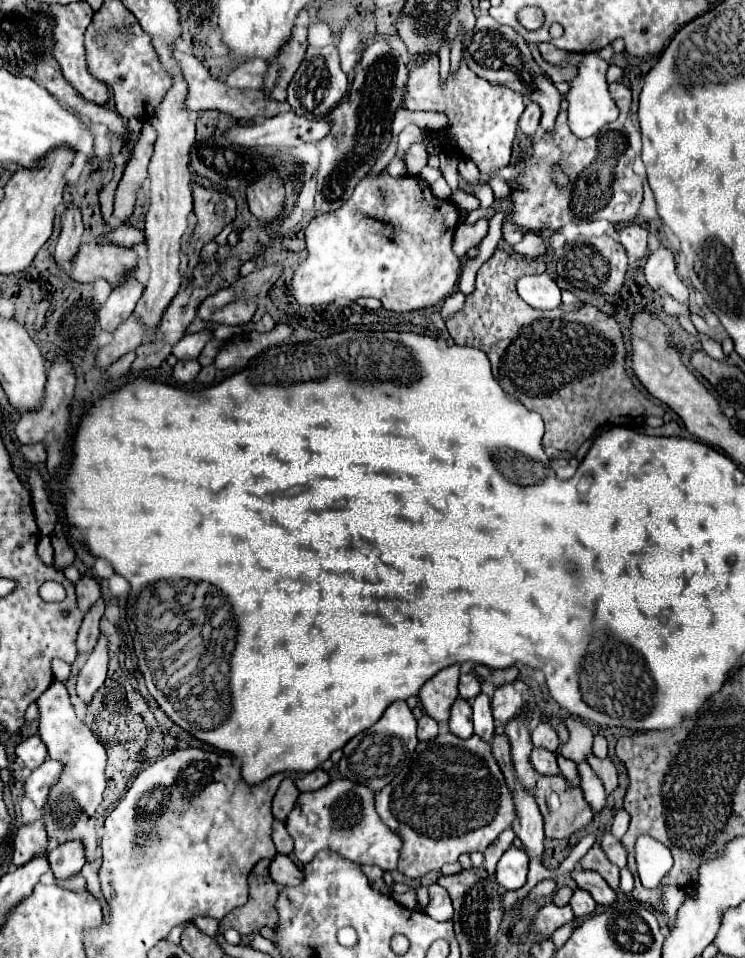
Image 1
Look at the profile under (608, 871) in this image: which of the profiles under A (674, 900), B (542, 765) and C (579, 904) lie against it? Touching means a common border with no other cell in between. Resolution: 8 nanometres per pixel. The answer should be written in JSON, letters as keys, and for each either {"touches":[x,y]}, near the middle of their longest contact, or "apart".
{"A":"apart","B":"apart","C":"apart"}

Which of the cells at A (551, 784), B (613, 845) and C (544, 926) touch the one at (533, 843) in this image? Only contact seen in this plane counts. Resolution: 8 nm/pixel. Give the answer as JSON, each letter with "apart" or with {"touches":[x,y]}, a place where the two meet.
{"A":{"touches":[543,828]},"B":"apart","C":"apart"}

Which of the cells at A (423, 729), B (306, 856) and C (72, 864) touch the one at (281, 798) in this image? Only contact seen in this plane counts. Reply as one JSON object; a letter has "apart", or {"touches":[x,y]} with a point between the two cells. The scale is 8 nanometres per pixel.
{"A":"apart","B":{"touches":[293,807]},"C":"apart"}

